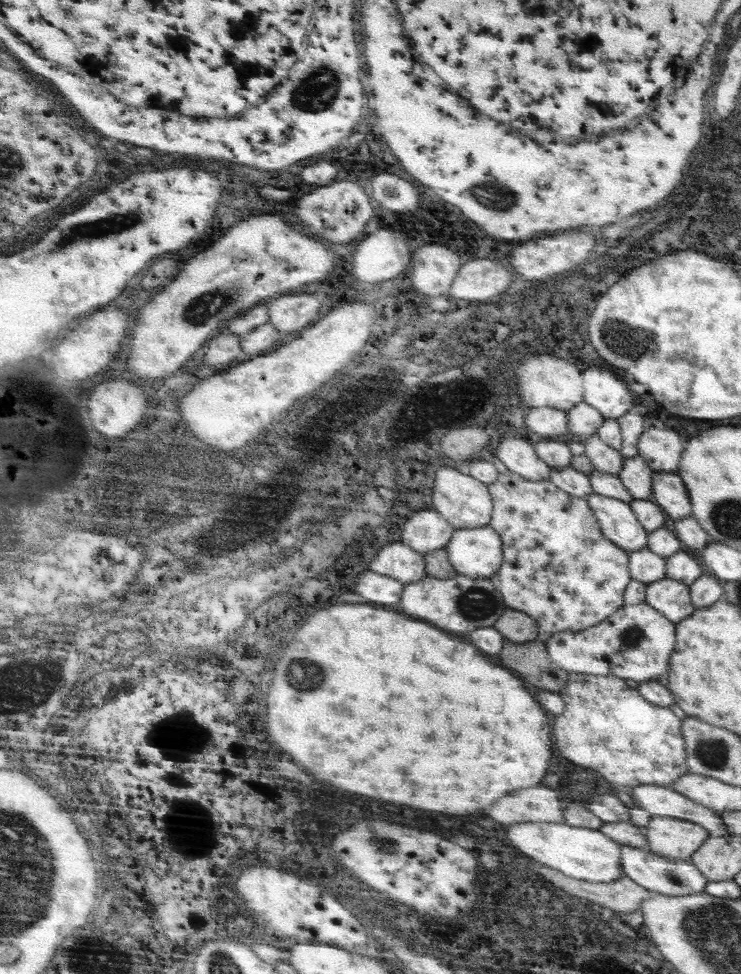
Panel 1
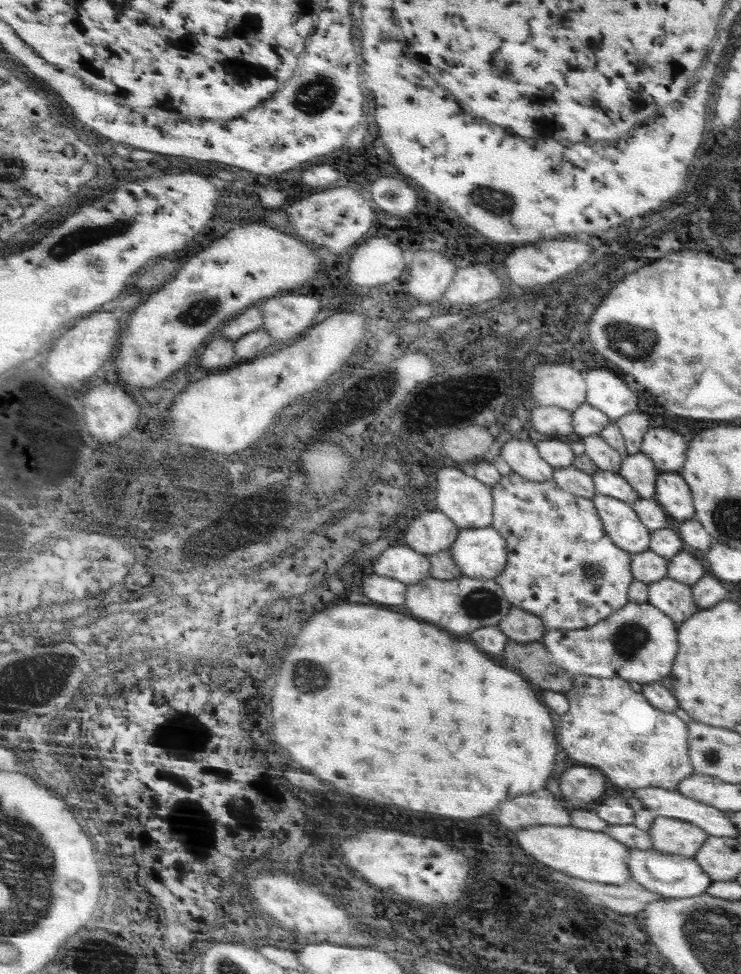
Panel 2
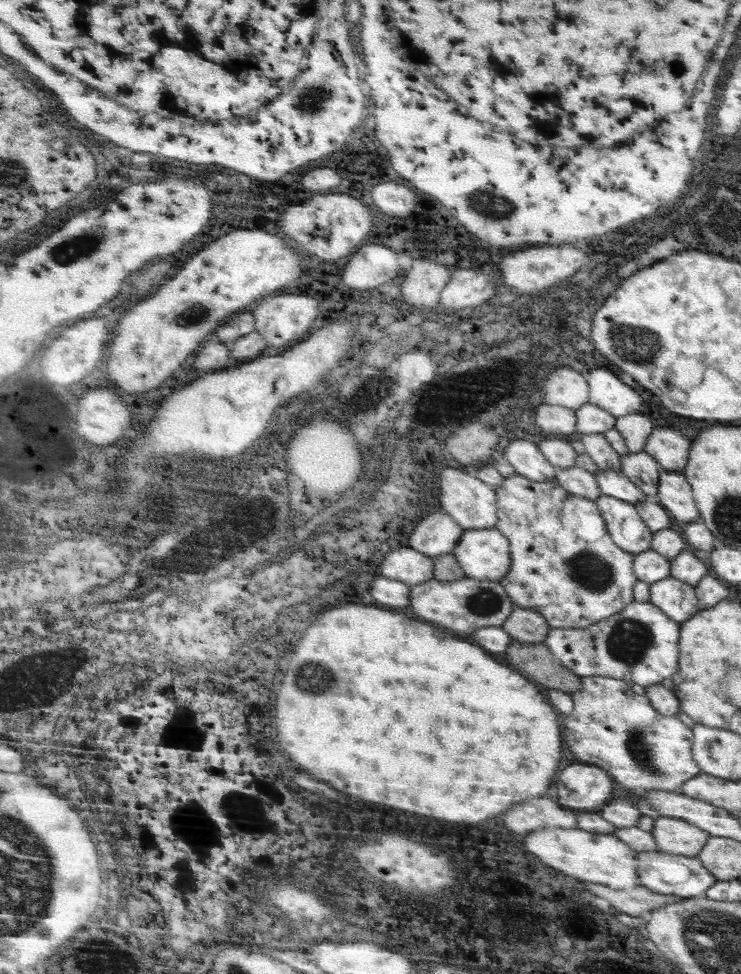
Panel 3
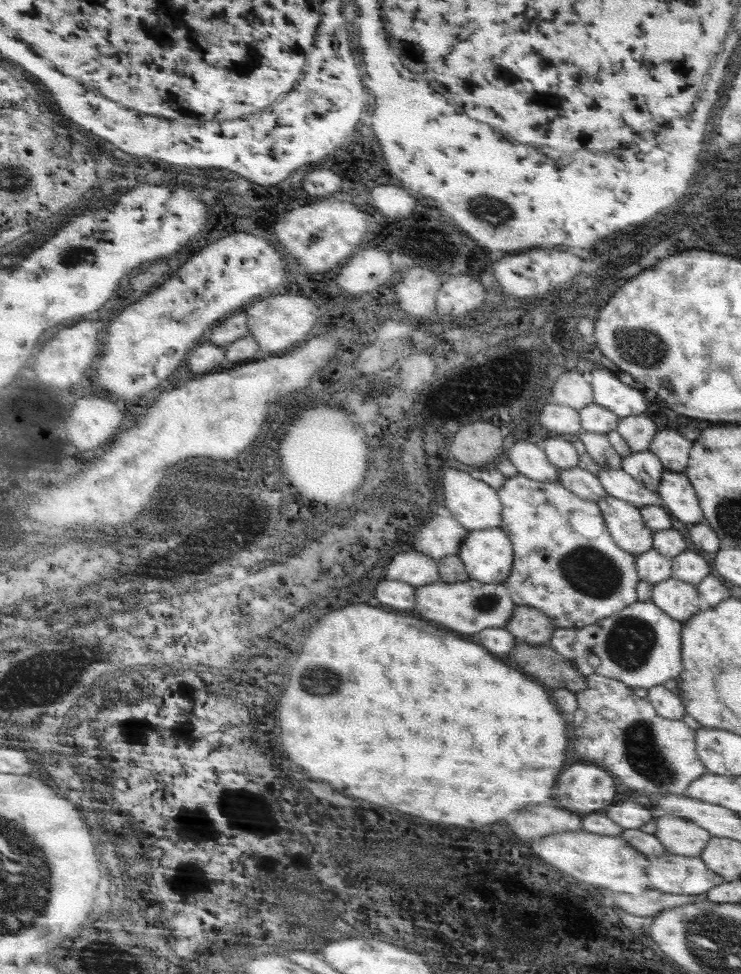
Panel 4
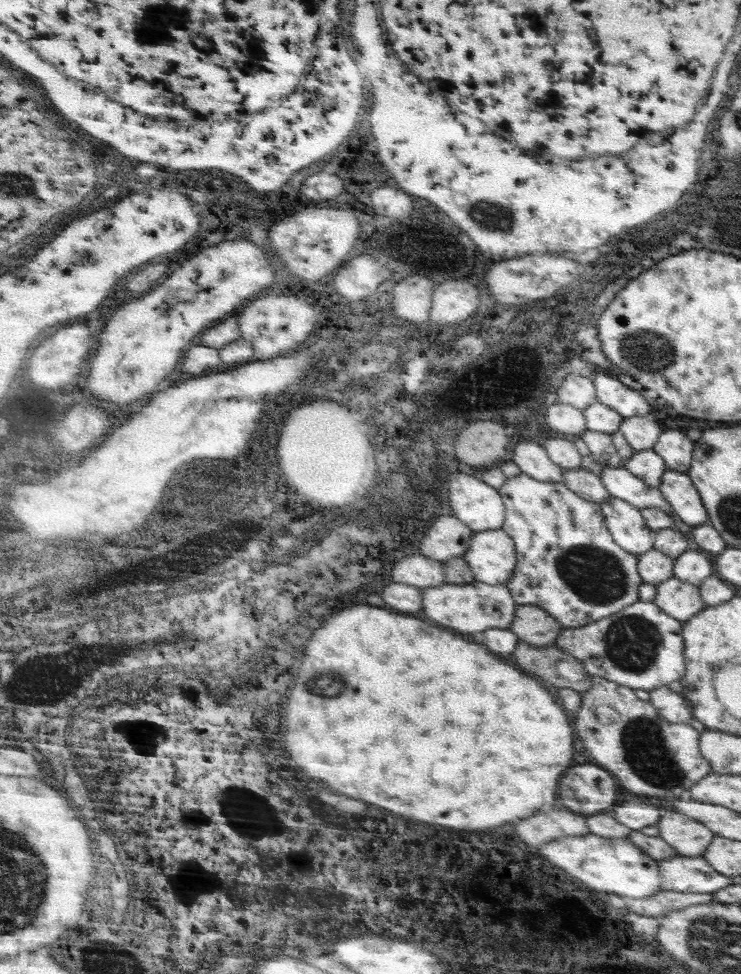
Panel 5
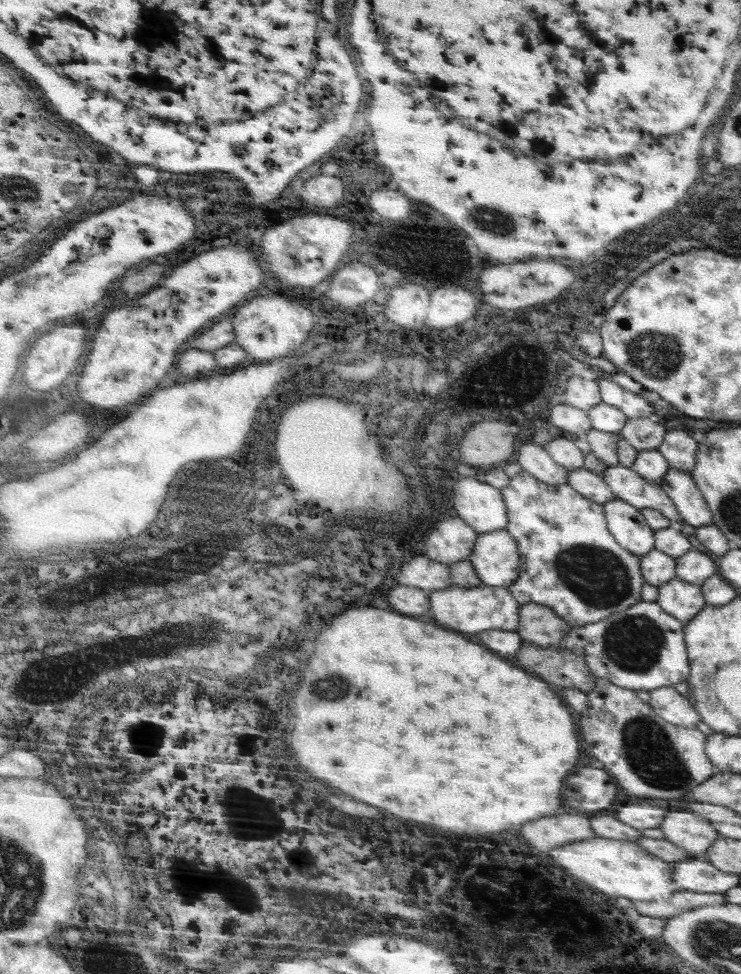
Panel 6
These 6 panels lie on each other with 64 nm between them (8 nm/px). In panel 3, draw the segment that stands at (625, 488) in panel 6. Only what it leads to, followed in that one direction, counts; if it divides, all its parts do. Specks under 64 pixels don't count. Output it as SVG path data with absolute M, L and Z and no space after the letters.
M599 470L595 474L595 482L599 486L599 490L603 492L603 496L613 496L617 500L623 500L631 506L645 502L649 496L645 496L645 492L633 484L621 470L613 472L613 470Z

